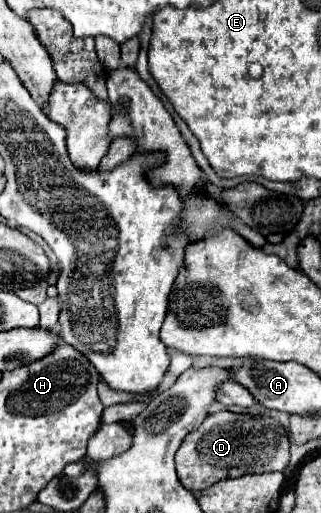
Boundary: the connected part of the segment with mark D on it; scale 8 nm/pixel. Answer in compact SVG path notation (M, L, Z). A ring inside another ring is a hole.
M217 412L185 436L175 454L179 482L193 494L201 494L223 478L239 478L245 474L283 472L289 464L289 438L279 422L265 416L249 416L235 412Z

